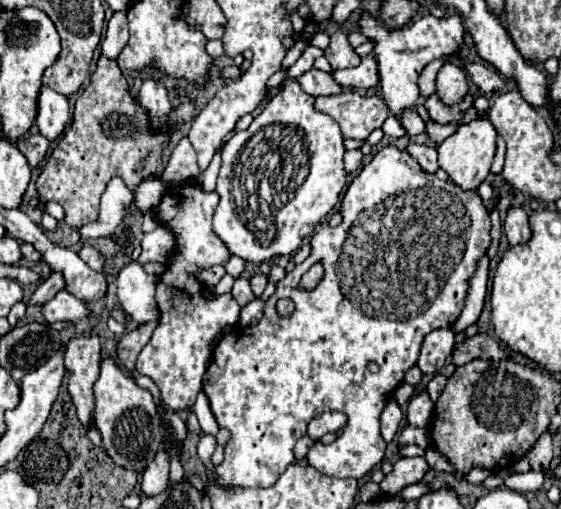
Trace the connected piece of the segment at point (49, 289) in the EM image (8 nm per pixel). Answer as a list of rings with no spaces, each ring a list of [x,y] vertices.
[[[51,274],[43,284],[37,286],[37,290],[29,298],[29,306],[41,306],[47,300],[51,300],[61,288],[65,286],[65,280],[61,274]]]

